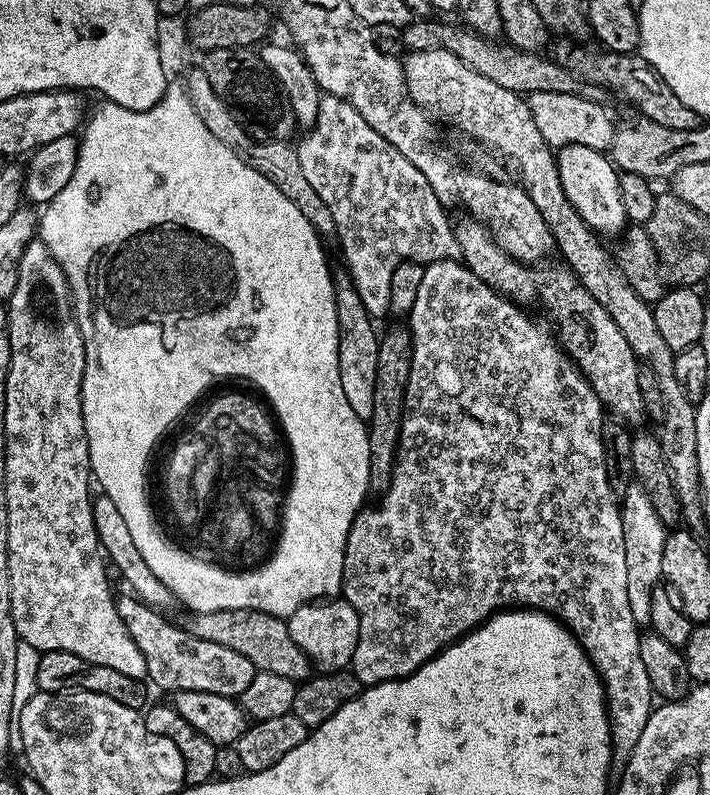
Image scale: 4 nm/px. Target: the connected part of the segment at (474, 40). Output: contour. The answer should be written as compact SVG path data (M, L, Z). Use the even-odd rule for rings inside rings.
M416 18L413 19L411 24L404 25L402 29L402 35L404 35L405 49L408 52L422 51L427 48L437 48L438 50L448 50L452 54L456 54L462 62L466 62L466 65L472 67L479 74L485 75L486 78L493 79L499 86L504 86L506 90L514 91L519 94L531 94L533 92L545 92L546 94L570 94L574 93L575 96L585 96L590 98L594 102L604 104L606 100L605 89L600 88L596 84L585 84L583 80L576 79L576 73L569 72L563 64L560 64L556 59L551 58L549 55L541 54L539 51L524 52L521 48L513 48L511 46L505 46L500 42L489 42L487 39L481 38L476 35L475 32L469 30L467 27L461 26L459 23L447 24L447 19L436 18L440 20L424 20L428 18Z

